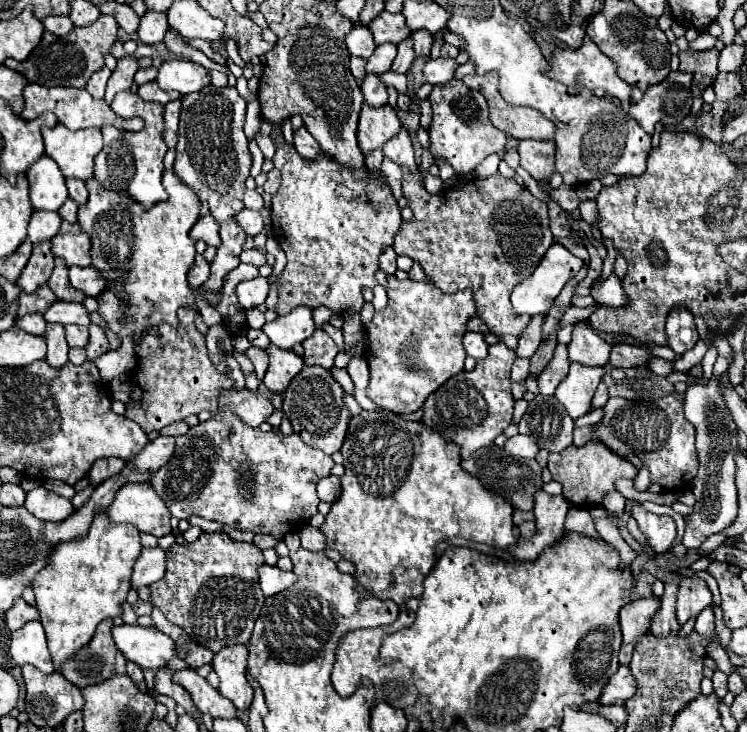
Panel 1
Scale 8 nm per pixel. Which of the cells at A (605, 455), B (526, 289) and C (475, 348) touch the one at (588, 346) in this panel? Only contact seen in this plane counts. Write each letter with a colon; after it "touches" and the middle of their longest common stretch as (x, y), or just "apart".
A: apart
B: apart
C: apart

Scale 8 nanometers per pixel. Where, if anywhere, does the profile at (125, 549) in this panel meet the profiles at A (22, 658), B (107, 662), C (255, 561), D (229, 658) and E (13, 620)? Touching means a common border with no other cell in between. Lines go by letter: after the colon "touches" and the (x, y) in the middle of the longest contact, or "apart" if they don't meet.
A: touches (47, 645)
B: touches (86, 644)
C: apart
D: apart
E: touches (38, 611)

